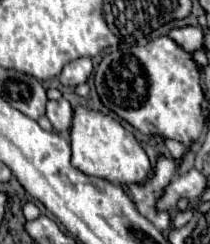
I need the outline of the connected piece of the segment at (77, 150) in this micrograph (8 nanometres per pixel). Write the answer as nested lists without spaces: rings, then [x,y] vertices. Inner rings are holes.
[[[78,105],[74,109],[74,117],[72,117],[72,165],[80,171],[84,171],[86,175],[94,175],[94,177],[102,177],[106,181],[112,183],[142,183],[150,177],[150,161],[148,155],[144,153],[144,149],[140,147],[140,143],[136,141],[136,137],[126,131],[114,117],[102,113],[102,111],[94,111],[90,107]]]

